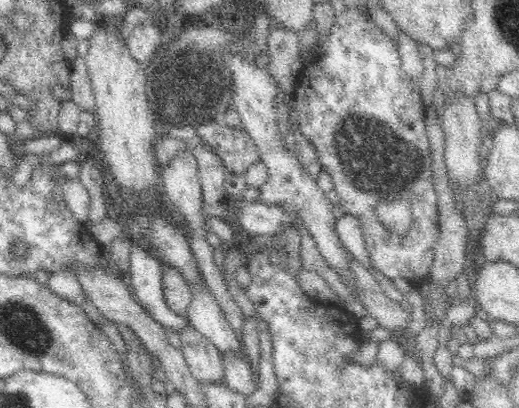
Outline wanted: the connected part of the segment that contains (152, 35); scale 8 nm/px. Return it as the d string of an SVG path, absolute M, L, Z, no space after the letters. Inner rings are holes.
M145 21L143 24L137 25L137 27L129 31L129 35L125 39L127 47L131 55L140 64L145 65L154 57L160 46L163 30L162 26Z

